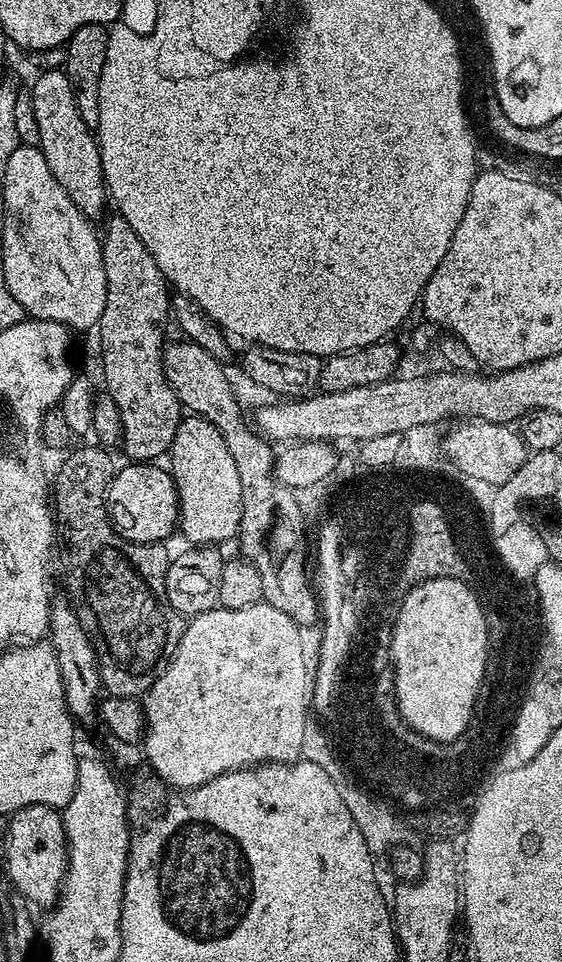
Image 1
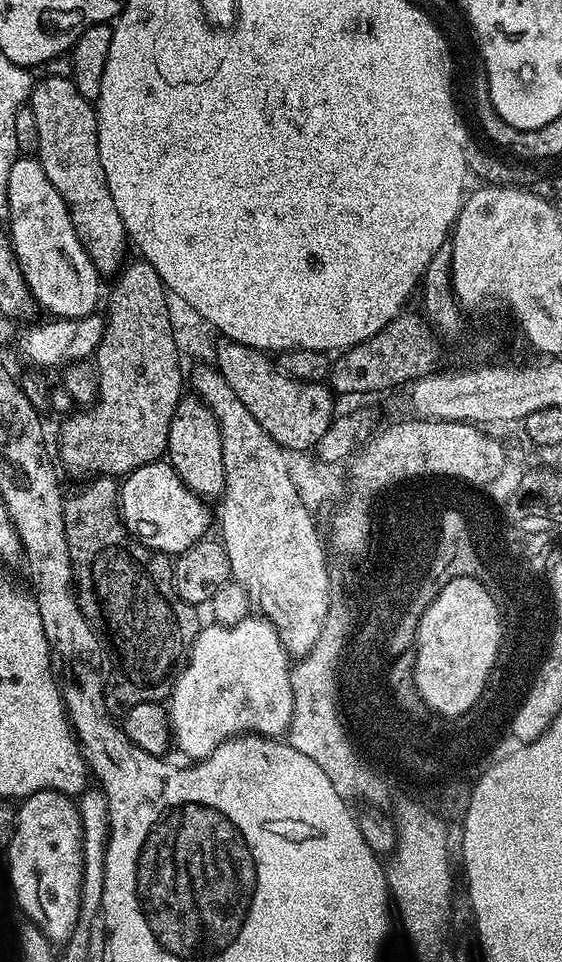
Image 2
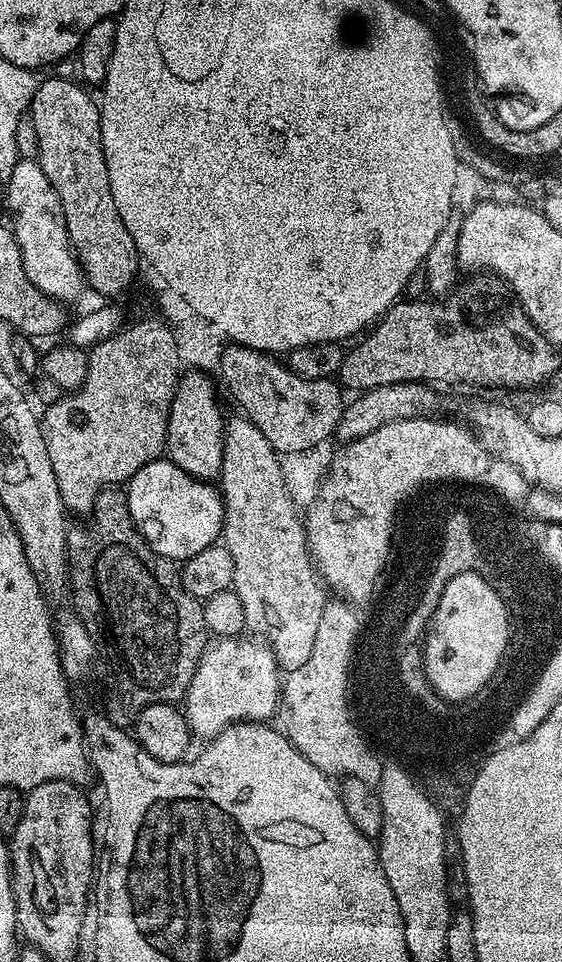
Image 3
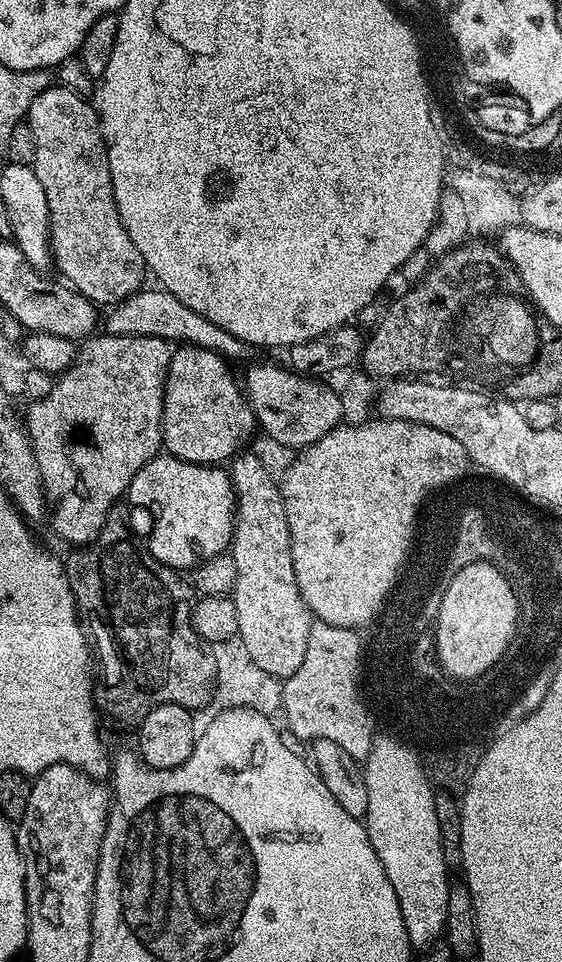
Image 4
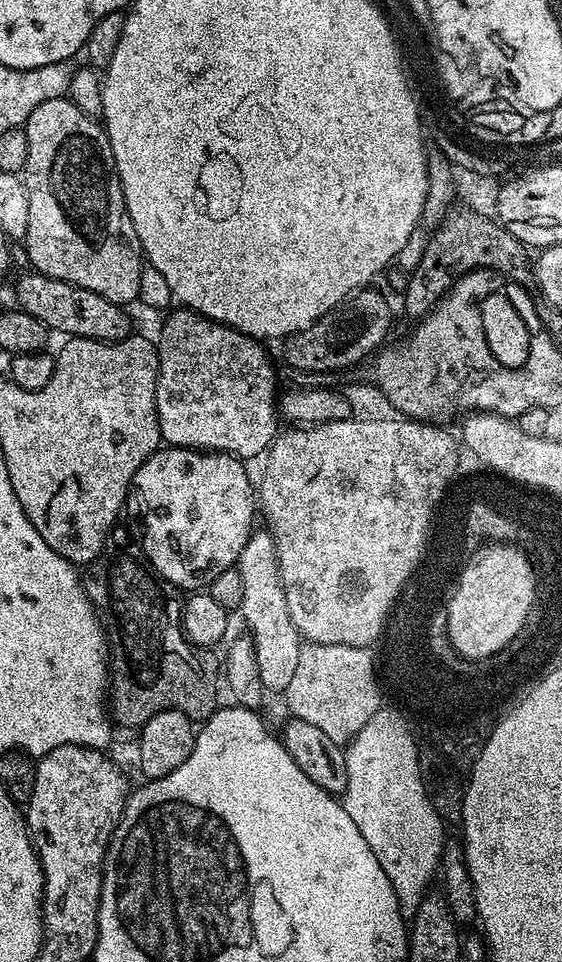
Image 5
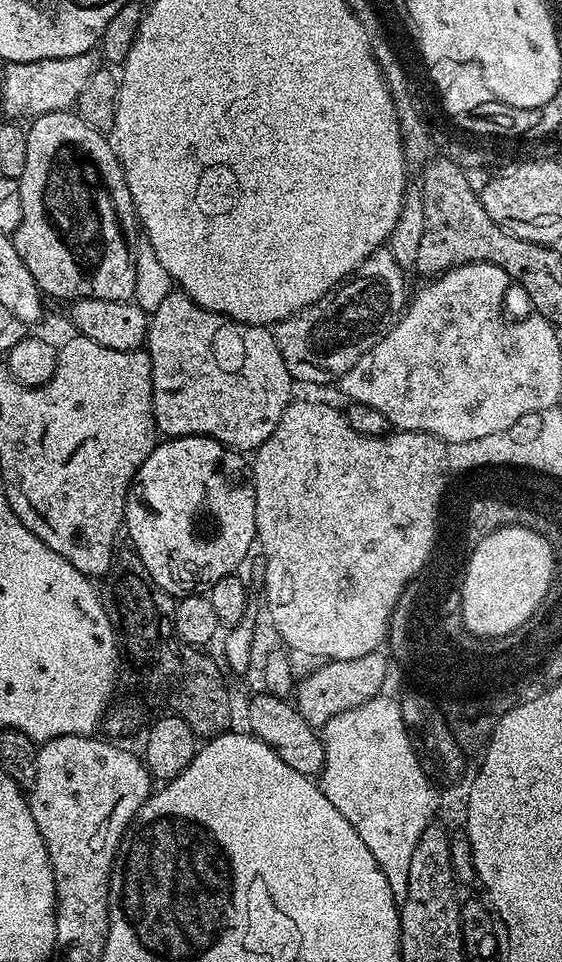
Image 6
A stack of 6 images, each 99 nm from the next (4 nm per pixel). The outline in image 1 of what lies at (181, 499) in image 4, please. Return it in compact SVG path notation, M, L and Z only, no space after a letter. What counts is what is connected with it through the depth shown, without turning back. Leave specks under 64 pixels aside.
M128 462L125 465L108 484L106 503L109 520L119 529L122 538L133 540L135 544L158 544L167 541L167 536L177 531L180 518L180 503L176 497L171 471L167 467L159 468L161 465L156 462Z

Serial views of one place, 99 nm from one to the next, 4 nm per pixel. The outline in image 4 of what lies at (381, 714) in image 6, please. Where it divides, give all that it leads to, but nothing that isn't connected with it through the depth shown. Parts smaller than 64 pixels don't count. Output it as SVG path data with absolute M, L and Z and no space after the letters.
M380 736L375 750L370 750L368 759L363 761L362 771L368 791L368 812L362 823L368 829L368 841L398 894L398 906L404 904L402 922L412 944L428 944L436 932L440 932L440 920L444 920L444 863L442 863L442 845L438 839L438 826L433 816L432 802L428 800L428 788L421 779L420 769L416 766L413 755L405 752L397 744L389 743Z

